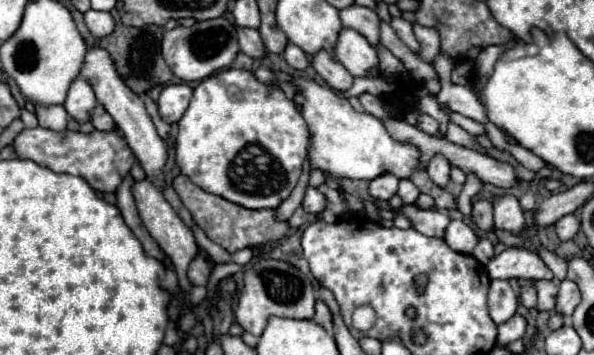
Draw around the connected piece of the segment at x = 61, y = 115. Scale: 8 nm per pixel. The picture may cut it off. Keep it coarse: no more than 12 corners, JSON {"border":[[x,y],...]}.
{"border":[[35,104],[41,128],[65,130],[63,106]]}

